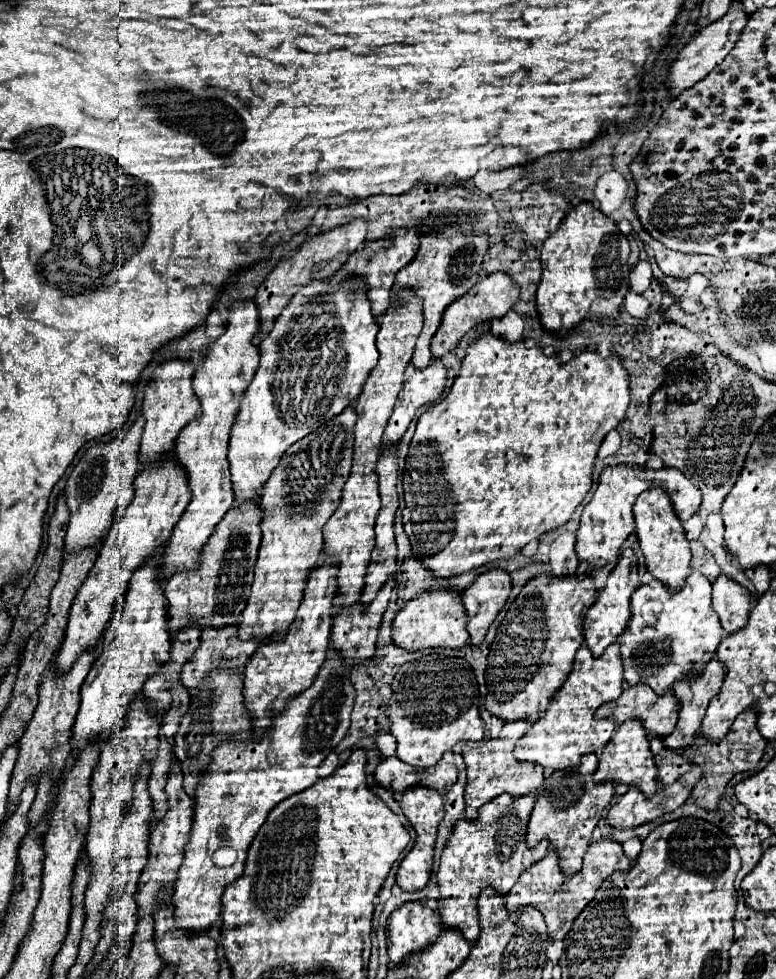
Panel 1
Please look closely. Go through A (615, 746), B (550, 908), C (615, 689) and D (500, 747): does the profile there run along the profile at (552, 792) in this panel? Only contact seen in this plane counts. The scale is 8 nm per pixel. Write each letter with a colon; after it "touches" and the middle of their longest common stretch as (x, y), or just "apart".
A: touches (596, 770)
B: touches (560, 864)
C: touches (577, 765)
D: touches (542, 782)

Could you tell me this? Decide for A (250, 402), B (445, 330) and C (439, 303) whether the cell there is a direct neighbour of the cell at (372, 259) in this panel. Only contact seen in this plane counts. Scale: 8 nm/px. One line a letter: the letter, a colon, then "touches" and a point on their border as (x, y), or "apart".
A: touches (366, 292)
B: apart
C: touches (403, 267)

